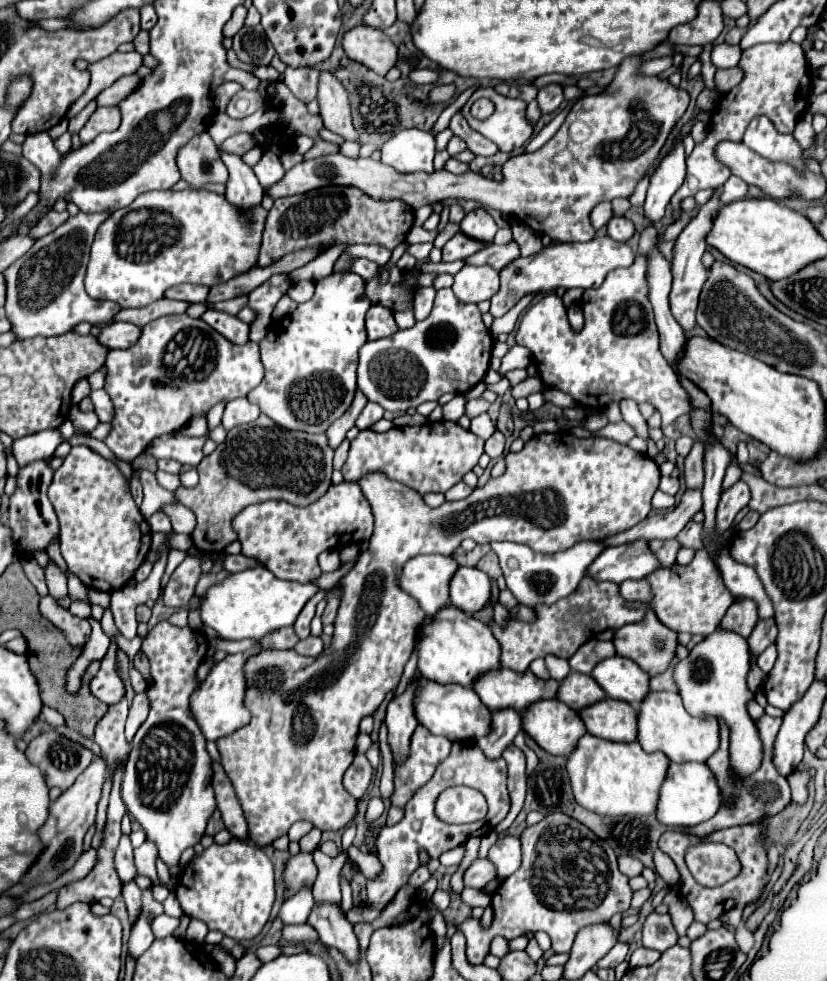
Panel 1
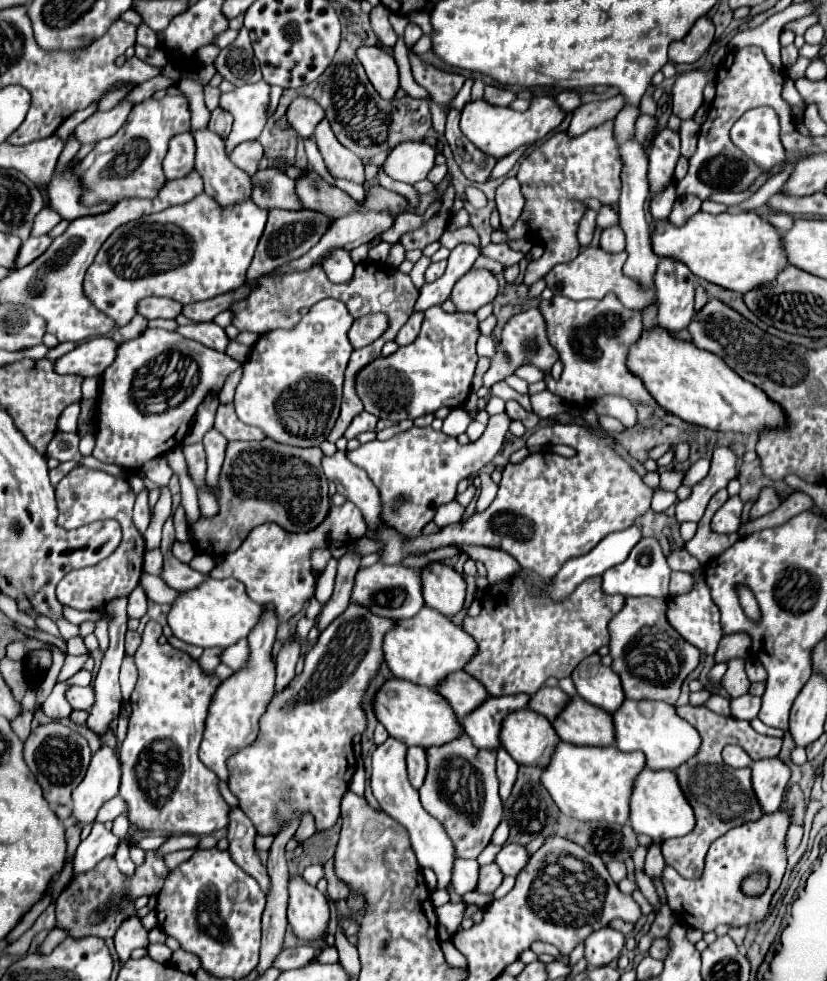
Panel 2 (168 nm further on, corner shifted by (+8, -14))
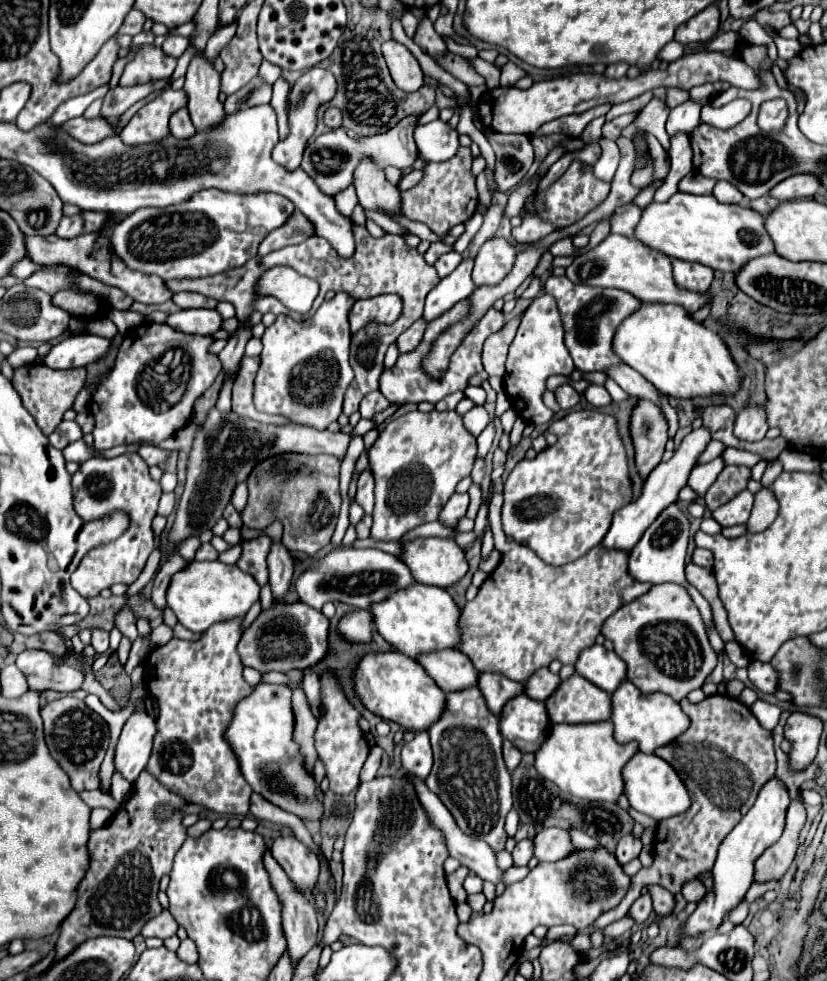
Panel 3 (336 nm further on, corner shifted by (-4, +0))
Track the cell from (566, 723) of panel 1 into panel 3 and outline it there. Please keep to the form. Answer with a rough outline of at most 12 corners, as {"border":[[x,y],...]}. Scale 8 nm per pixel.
{"border":[[527,694],[509,700],[501,734],[521,752],[547,740],[549,714]]}

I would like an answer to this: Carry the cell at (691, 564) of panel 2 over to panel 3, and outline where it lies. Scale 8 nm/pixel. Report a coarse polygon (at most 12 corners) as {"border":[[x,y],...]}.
{"border":[[695,548],[691,560],[699,566],[713,566],[713,552]]}

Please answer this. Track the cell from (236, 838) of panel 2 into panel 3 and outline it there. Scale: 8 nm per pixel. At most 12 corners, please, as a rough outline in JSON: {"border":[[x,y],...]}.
{"border":[[263,854],[293,964],[317,944],[315,906]]}

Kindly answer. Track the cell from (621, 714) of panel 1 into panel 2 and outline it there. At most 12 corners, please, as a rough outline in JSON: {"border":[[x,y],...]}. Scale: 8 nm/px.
{"border":[[579,696],[553,720],[563,742],[611,746],[611,714]]}

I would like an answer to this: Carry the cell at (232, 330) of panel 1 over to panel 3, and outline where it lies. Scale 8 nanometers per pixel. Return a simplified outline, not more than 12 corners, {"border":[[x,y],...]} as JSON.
{"border":[[179,310],[167,324],[187,334],[215,334],[217,310]]}

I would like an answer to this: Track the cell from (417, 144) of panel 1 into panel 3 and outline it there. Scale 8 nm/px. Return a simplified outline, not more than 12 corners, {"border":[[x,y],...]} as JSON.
{"border":[[441,120],[417,126],[413,138],[427,164],[449,160],[457,132]]}

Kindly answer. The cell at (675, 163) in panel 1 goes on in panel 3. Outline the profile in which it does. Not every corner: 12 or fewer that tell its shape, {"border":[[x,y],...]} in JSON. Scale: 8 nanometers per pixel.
{"border":[[693,100],[675,106],[667,134],[689,136],[701,122],[701,106]]}

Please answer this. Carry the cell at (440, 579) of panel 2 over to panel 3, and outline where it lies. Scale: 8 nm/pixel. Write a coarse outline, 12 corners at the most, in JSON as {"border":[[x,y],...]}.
{"border":[[453,538],[403,544],[419,584],[449,588],[469,570]]}

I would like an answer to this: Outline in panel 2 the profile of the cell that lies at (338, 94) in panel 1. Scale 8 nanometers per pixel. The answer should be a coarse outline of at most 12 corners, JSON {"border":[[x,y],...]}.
{"border":[[327,118],[315,142],[333,178],[365,184],[361,160],[339,144]]}

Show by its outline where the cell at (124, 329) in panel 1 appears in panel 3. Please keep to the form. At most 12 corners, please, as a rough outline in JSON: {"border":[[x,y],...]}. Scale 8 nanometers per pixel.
{"border":[[77,334],[39,358],[43,364],[79,368],[101,360],[111,338]]}

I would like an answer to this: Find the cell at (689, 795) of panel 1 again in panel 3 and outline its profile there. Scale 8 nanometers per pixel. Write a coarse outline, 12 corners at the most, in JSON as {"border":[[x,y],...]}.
{"border":[[637,752],[623,768],[631,808],[665,820],[691,808],[675,768]]}

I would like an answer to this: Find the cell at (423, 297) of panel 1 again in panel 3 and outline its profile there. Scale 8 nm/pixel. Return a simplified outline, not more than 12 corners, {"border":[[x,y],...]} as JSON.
{"border":[[419,318],[399,338],[399,352],[411,352],[425,332],[425,320]]}

